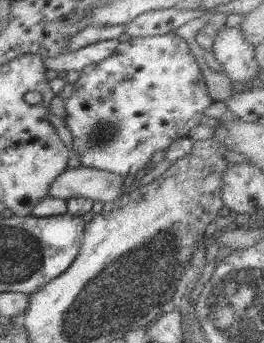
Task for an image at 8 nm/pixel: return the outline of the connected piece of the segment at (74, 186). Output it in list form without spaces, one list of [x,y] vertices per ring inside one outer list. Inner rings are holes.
[[[80,165],[77,168],[67,167],[58,178],[54,178],[54,182],[48,186],[46,195],[48,195],[49,198],[64,200],[73,197],[82,197],[103,203],[112,202],[122,194],[122,182],[128,182],[128,180],[122,180],[120,175],[107,172],[107,170],[84,168],[84,166]]]

